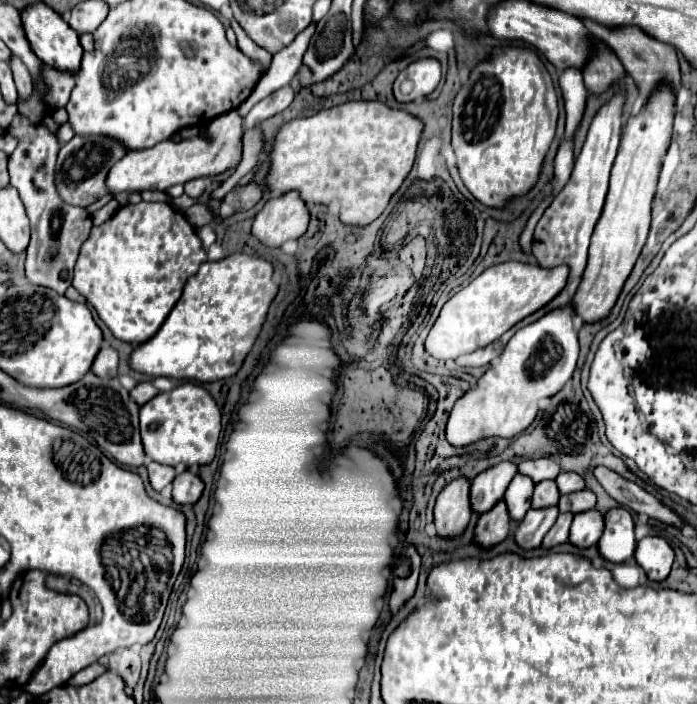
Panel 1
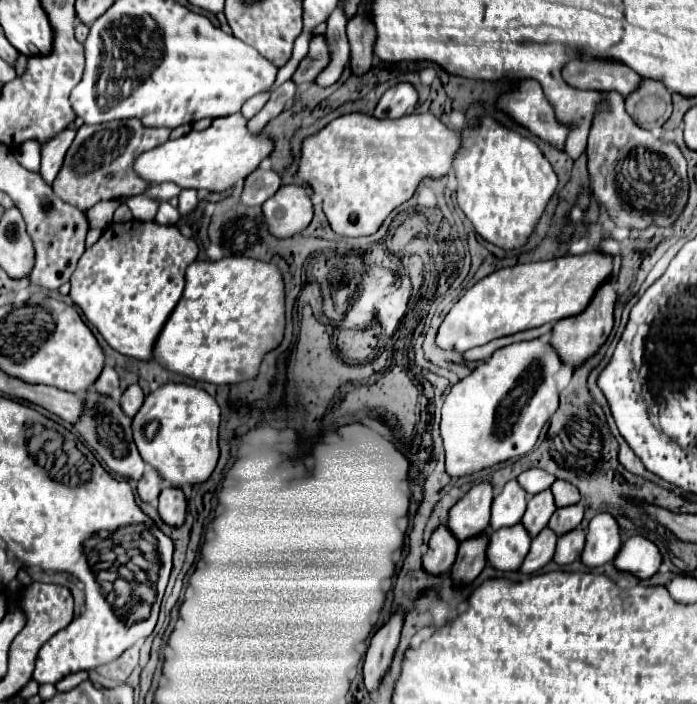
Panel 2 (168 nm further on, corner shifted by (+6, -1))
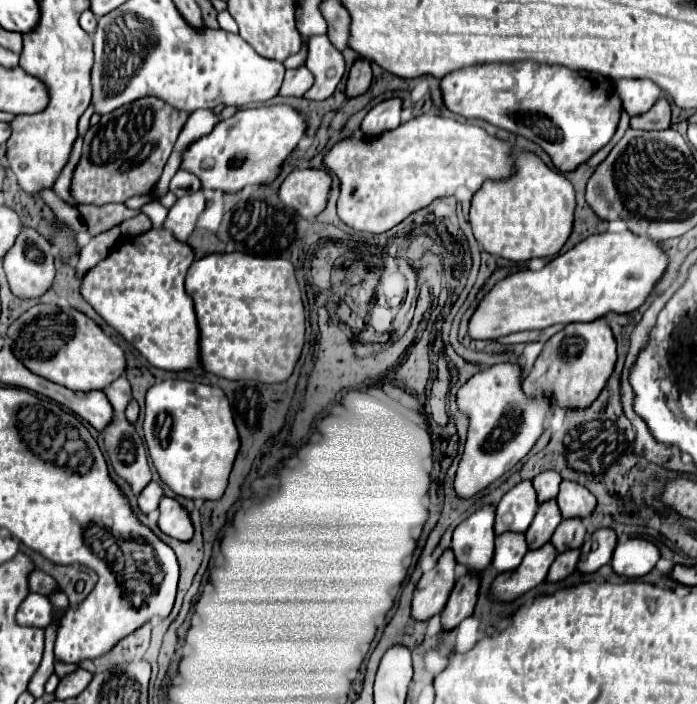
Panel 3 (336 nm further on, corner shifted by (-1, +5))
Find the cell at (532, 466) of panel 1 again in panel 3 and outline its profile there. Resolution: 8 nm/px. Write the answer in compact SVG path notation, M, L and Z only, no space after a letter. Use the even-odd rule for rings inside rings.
M542 472L540 476L536 476L536 480L532 480L534 484L534 490L536 490L536 496L538 496L538 502L546 502L546 500L552 500L558 496L558 486L560 486L562 478L558 472Z

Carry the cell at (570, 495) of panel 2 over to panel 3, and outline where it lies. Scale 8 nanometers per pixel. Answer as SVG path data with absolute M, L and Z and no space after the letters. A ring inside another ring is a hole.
M564 480L560 484L560 494L556 498L562 518L586 518L596 508L596 496L588 492L582 484L572 484Z

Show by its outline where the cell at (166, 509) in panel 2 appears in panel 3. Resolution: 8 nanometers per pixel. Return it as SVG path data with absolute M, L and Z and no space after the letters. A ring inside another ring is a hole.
M162 498L160 500L160 518L158 518L158 528L180 542L192 540L194 528L190 522L188 512L174 500L174 498Z

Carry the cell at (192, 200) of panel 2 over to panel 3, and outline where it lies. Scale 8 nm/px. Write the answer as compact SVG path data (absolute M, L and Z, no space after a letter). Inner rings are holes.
M202 190L190 194L190 196L184 196L184 198L178 198L176 204L170 208L168 212L168 218L164 222L164 228L168 232L172 232L172 236L176 240L182 240L186 242L188 236L192 234L194 226L196 226L196 220L198 216L202 214L202 210L206 208L206 200L204 200L204 194Z

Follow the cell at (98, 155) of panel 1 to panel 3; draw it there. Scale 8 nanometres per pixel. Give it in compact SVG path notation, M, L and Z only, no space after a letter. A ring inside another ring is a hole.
M144 96L104 114L96 126L90 126L88 136L84 136L82 158L72 178L72 196L80 204L102 206L150 192L160 180L162 168L188 116L188 112L154 96Z

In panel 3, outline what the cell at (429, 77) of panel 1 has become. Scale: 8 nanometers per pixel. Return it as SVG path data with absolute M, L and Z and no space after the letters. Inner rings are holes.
M398 98L392 100L384 100L380 104L376 104L364 118L360 132L364 138L376 138L382 132L388 132L396 126L400 126L400 110L402 110L402 102Z

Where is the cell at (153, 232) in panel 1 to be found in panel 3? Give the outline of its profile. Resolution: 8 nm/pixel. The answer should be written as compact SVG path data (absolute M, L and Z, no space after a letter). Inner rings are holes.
M164 228L148 230L146 234L134 238L122 238L120 246L110 252L106 262L94 266L86 274L82 282L82 296L110 326L114 326L130 344L134 344L152 366L170 372L192 370L200 366L200 330L196 324L192 298L184 290L184 276L192 262L192 248L184 242L178 242Z

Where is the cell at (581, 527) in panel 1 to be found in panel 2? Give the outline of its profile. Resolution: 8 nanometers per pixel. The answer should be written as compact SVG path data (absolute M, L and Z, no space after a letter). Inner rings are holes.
M575 528L557 540L557 552L553 560L557 564L571 564L581 556L583 548L585 548L585 530Z

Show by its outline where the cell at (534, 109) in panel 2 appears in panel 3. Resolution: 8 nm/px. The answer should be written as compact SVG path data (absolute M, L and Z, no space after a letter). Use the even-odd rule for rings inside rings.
M518 60L516 64L476 64L462 68L440 78L440 92L444 106L464 118L480 118L492 126L520 134L538 144L550 158L556 170L562 174L586 164L602 146L610 142L618 128L622 114L622 100L606 76L576 72L558 64L538 64L534 60Z

